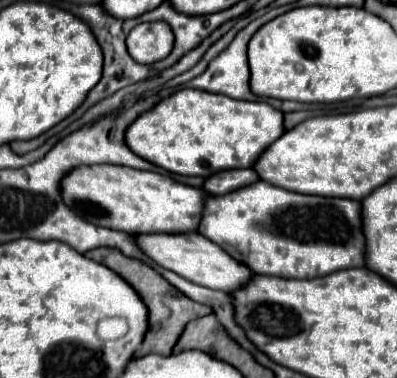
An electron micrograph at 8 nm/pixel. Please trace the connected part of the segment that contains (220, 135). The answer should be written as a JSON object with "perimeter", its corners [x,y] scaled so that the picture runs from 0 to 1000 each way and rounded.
{"perimeter":[[[456,235],[436,246],[431,257],[395,272],[380,294],[365,304],[350,304],[315,352],[315,373],[325,378],[325,394],[335,405],[350,405],[375,431],[390,431],[411,442],[416,452],[446,458],[446,463],[506,463],[531,468],[537,458],[572,452],[572,447],[602,447],[602,442],[637,442],[642,426],[657,415],[657,405],[693,378],[713,341],[713,299],[688,288],[673,272],[657,267],[597,267],[577,262],[547,246],[521,246],[501,235]]]}

